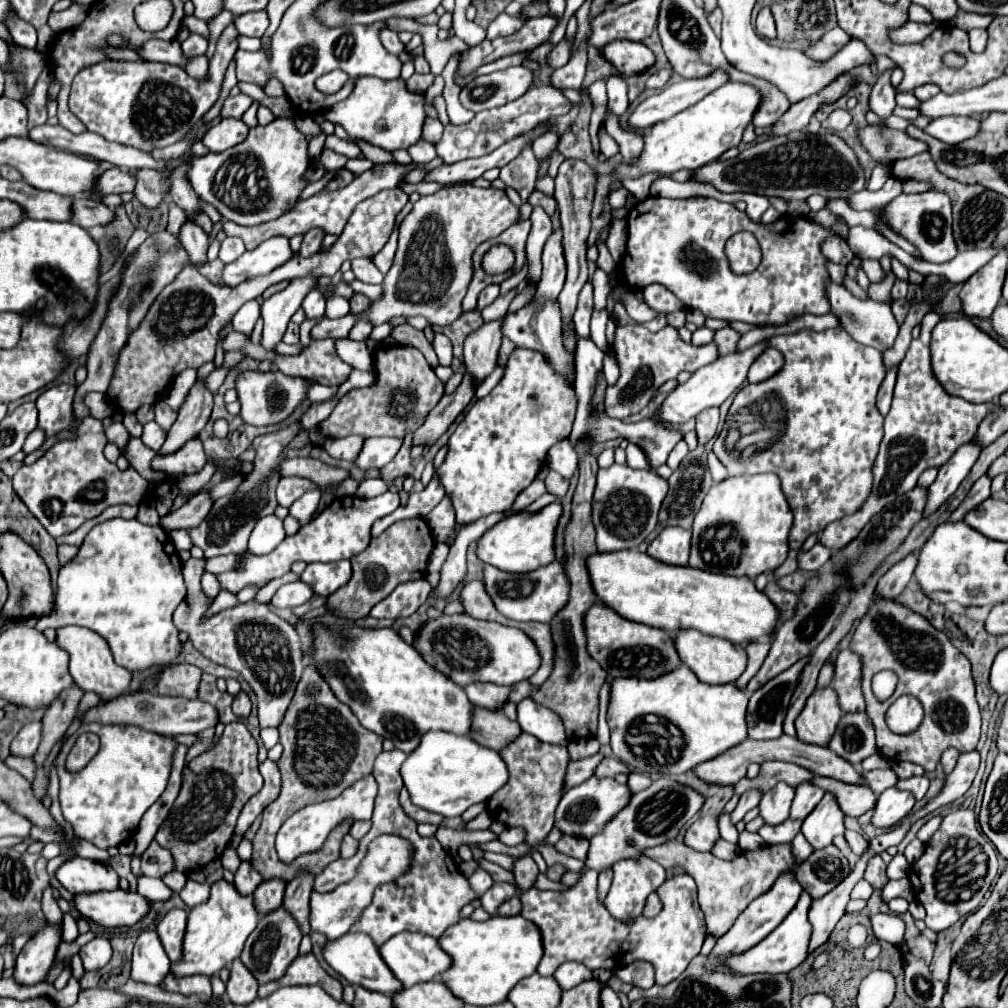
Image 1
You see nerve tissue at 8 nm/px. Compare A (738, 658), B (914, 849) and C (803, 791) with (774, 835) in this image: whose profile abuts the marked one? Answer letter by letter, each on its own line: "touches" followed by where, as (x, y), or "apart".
A: apart
B: apart
C: touches (795, 819)

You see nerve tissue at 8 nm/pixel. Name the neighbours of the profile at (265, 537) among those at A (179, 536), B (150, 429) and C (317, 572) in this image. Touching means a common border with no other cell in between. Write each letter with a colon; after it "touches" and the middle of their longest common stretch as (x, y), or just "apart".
A: apart
B: apart
C: apart

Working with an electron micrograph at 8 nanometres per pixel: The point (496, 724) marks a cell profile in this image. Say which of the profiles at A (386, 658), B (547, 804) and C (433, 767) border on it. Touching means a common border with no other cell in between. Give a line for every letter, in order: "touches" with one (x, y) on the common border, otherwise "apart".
A: touches (472, 720)
B: touches (510, 742)
C: touches (483, 745)

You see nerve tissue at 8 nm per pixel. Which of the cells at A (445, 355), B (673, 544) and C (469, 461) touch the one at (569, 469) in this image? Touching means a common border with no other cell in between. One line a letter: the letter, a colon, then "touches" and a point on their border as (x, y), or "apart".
A: apart
B: apart
C: touches (552, 446)

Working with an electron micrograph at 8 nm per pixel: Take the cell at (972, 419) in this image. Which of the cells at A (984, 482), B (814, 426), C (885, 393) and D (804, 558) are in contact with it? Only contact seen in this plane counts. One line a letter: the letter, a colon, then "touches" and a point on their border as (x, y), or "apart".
A: apart
B: touches (872, 482)
C: touches (893, 391)
D: touches (825, 546)

